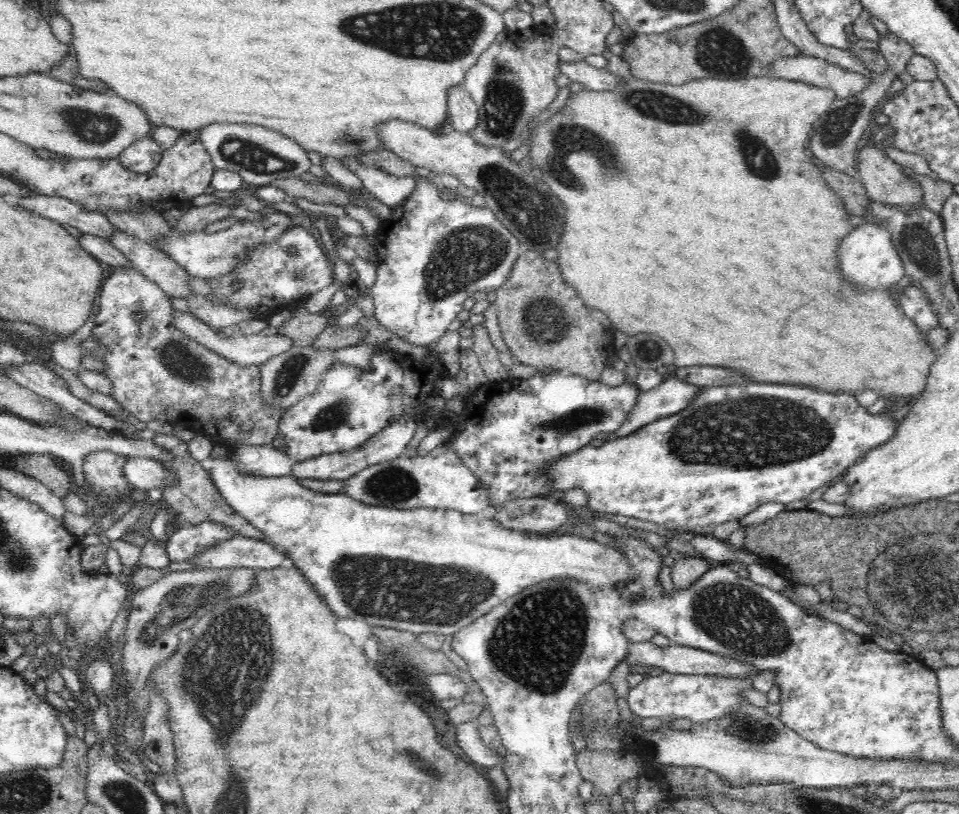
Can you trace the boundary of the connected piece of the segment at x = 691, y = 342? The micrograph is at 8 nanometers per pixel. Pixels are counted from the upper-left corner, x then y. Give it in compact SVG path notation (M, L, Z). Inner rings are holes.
M631 74L620 78L618 86L610 90L598 92L583 88L571 92L564 106L552 115L547 108L542 110L540 116L528 122L527 129L531 134L520 146L527 145L526 156L530 158L532 168L542 171L542 181L548 184L550 191L562 200L566 208L566 214L562 214L564 232L562 240L558 240L555 259L558 269L562 271L562 278L576 288L577 296L587 307L606 313L617 331L627 336L654 334L666 340L675 353L678 368L720 366L738 369L756 383L806 384L812 388L826 388L828 392L854 392L854 396L870 388L878 390L878 395L890 404L898 396L918 396L925 389L929 369L937 360L939 350L934 352L928 348L924 344L924 333L920 334L920 330L908 318L904 318L892 300L893 290L856 292L854 288L846 286L838 269L836 248L854 226L846 219L842 199L828 187L813 161L806 158L809 153L806 142L811 140L813 124L835 99L836 95L830 89L776 77L698 79L674 86L642 80Z

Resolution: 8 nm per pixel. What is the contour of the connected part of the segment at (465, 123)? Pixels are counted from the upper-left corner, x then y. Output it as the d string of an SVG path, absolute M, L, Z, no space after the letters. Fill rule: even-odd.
M462 83L446 90L448 120L453 122L455 131L468 133L478 124L478 109L471 94Z

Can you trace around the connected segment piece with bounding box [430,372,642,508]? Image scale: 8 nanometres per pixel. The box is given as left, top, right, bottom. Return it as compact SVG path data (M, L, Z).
M554 372L550 375L534 374L528 379L509 377L501 382L482 384L464 398L464 407L454 417L442 416L431 423L431 431L448 429L450 438L444 444L450 447L475 478L488 491L488 504L499 508L507 500L521 498L558 497L552 489L550 468L565 456L574 454L588 446L598 432L613 435L625 422L630 420L634 408L638 406L641 389L637 385L623 383L612 387L601 381L590 381L579 375Z

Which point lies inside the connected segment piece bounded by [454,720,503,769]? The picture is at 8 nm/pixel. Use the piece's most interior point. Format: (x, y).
(467, 734)

